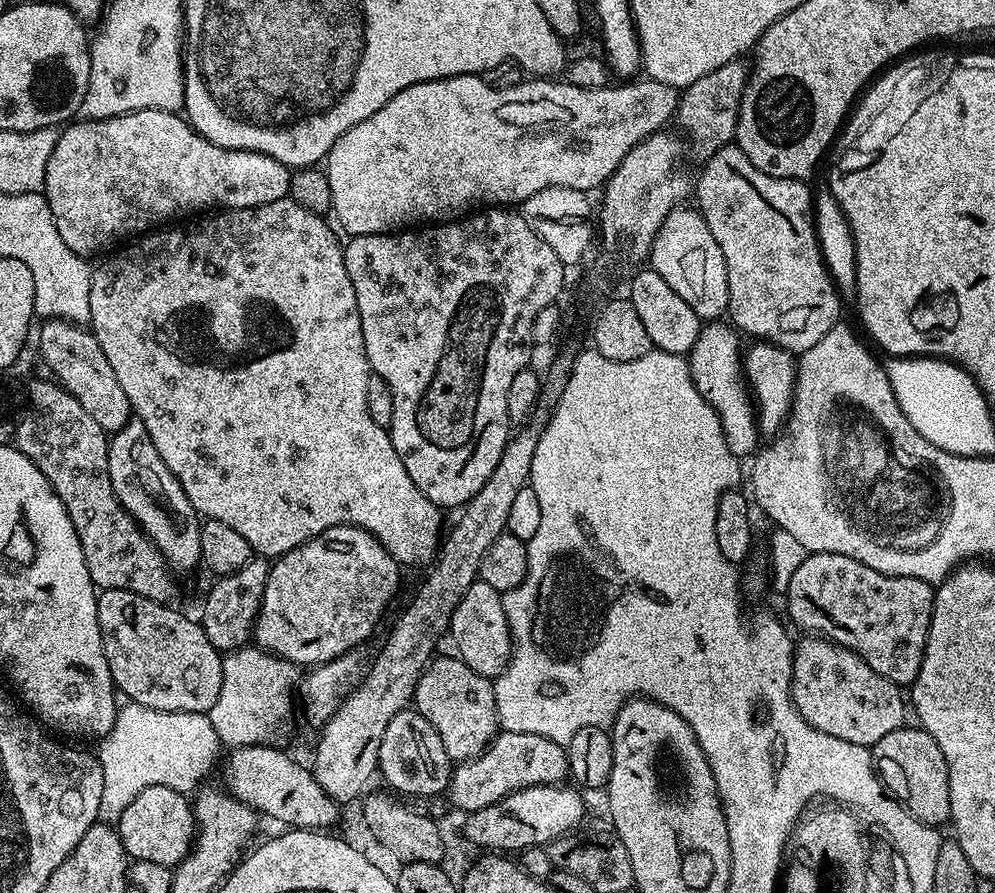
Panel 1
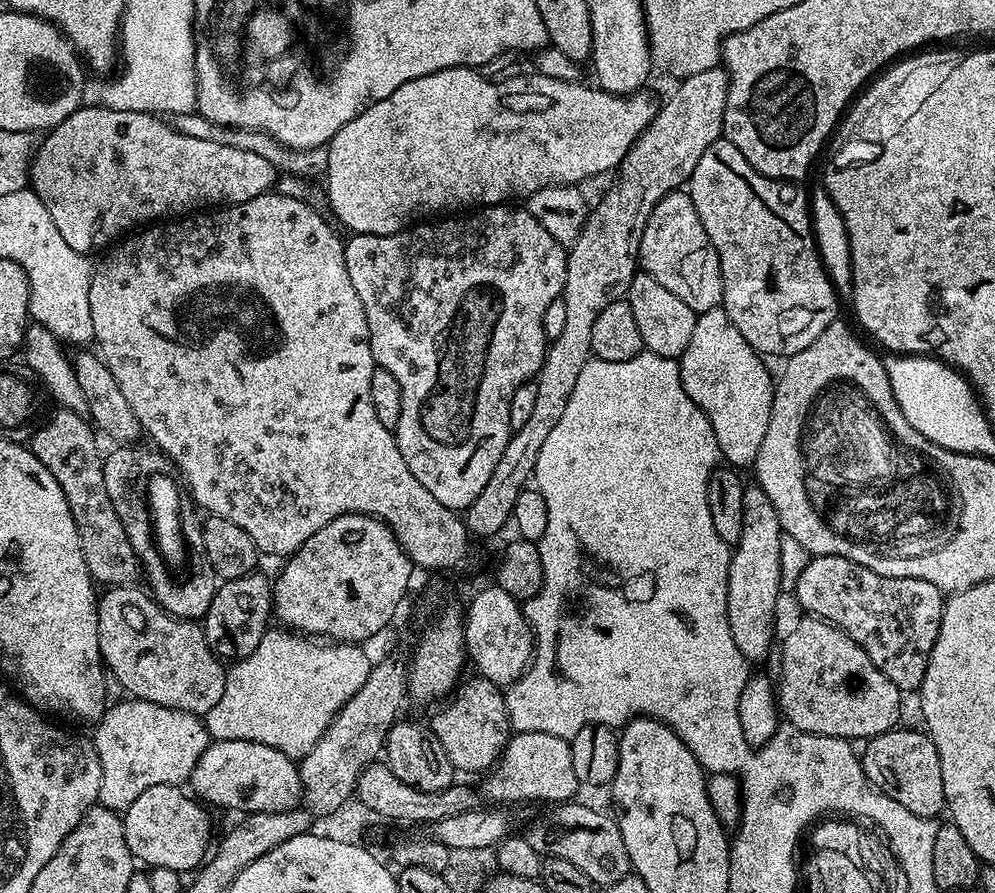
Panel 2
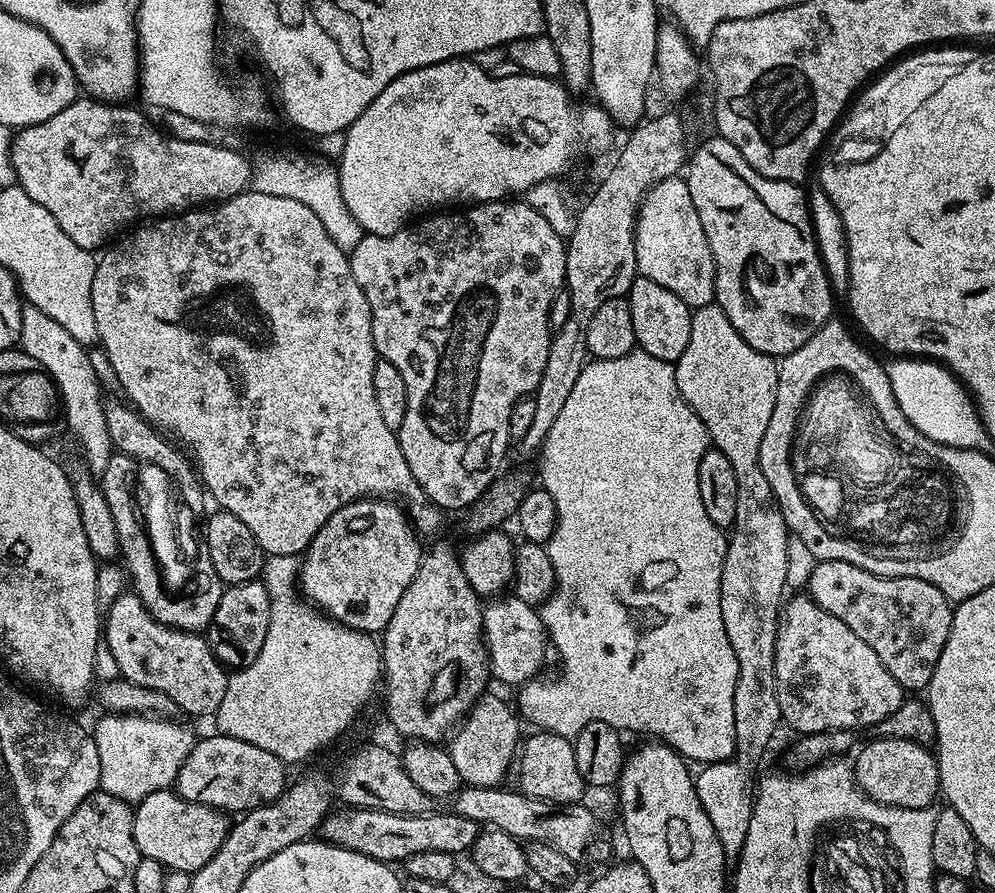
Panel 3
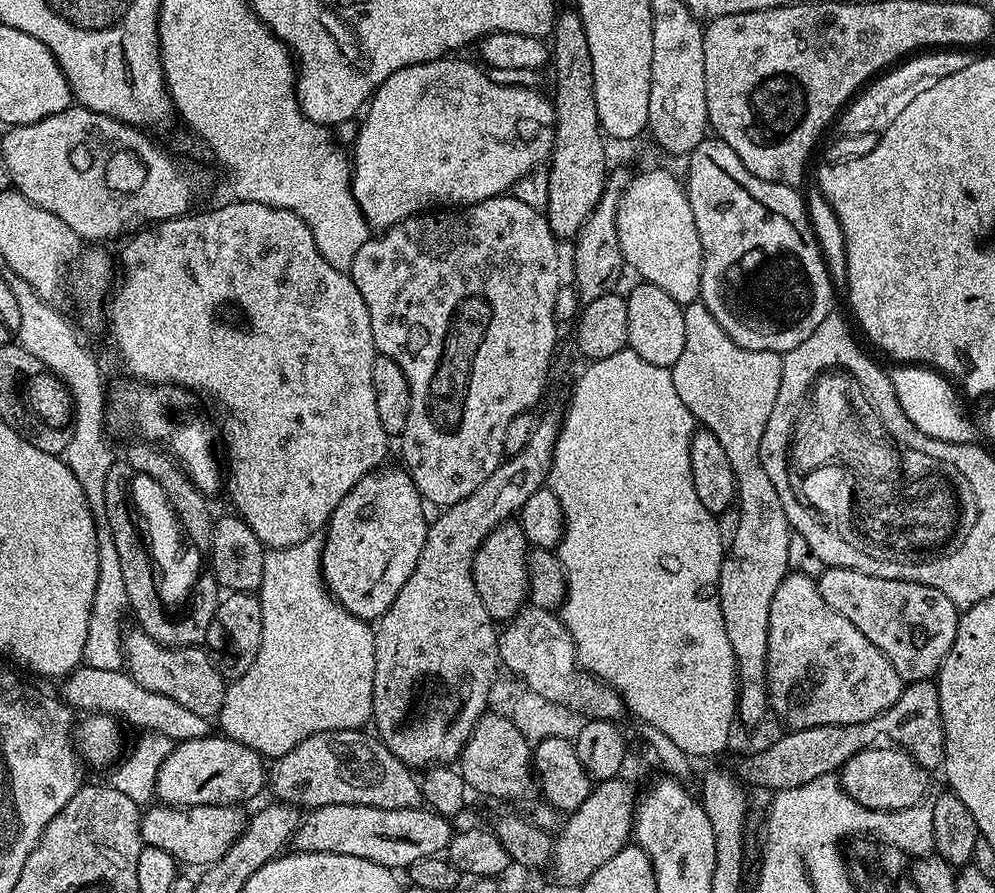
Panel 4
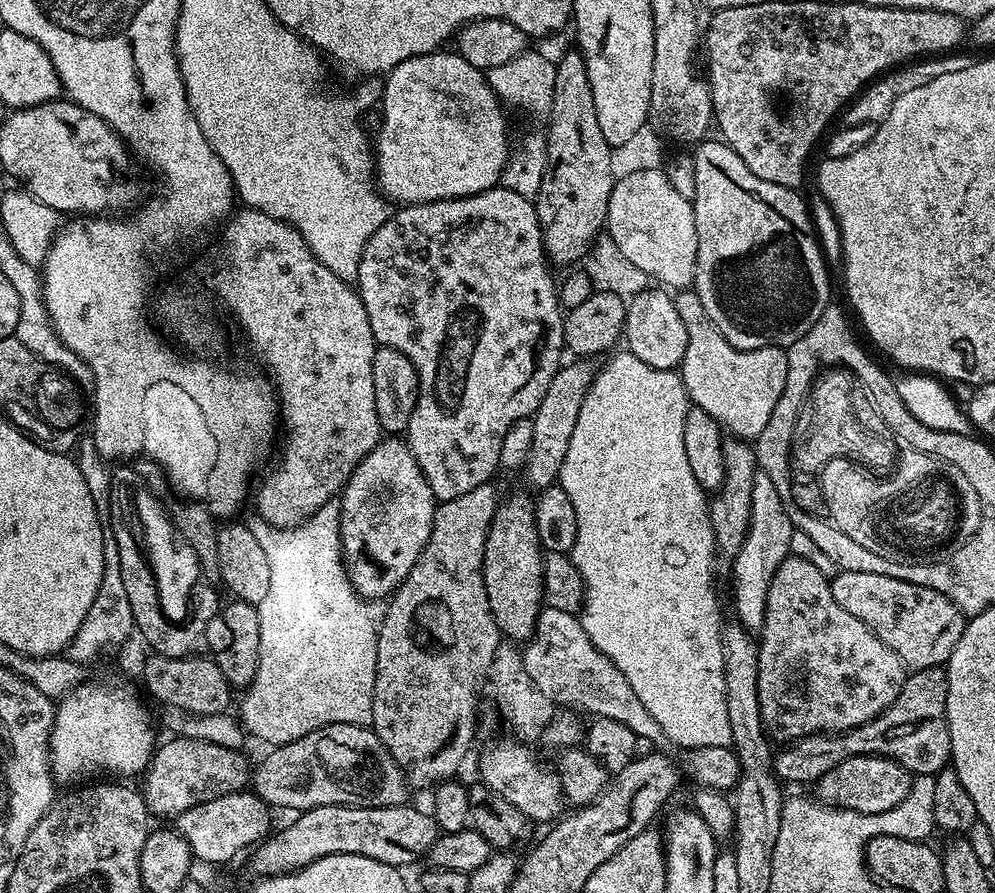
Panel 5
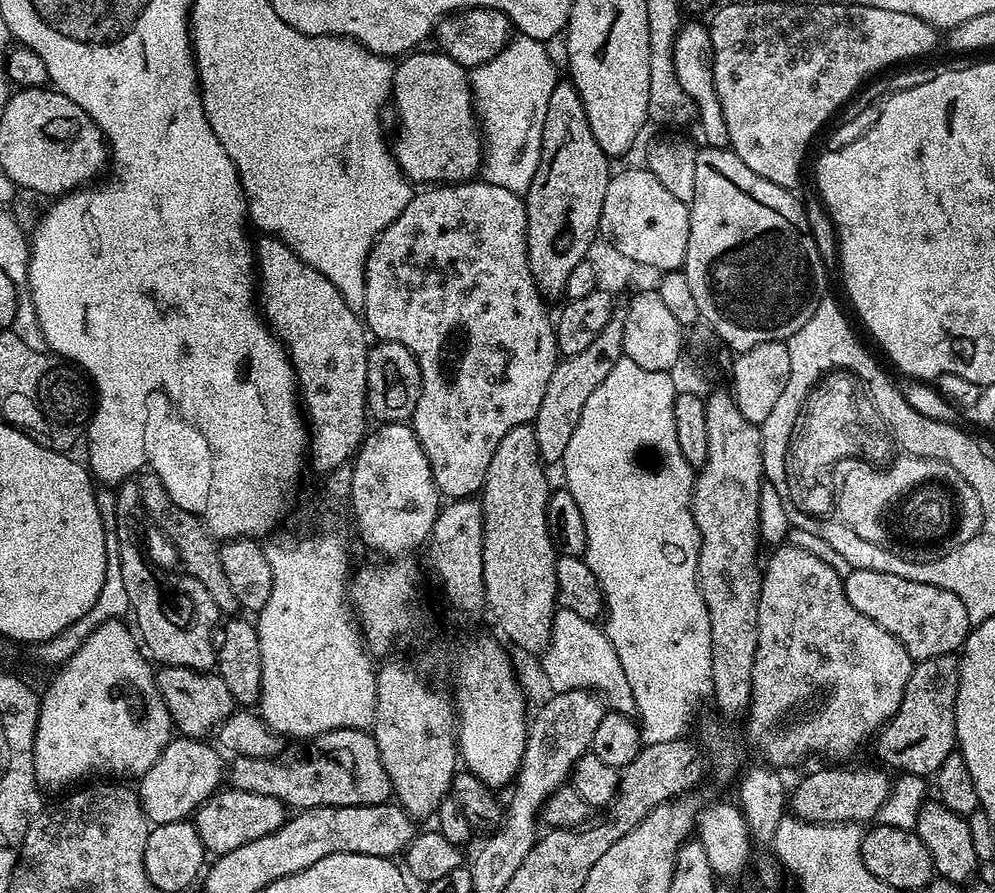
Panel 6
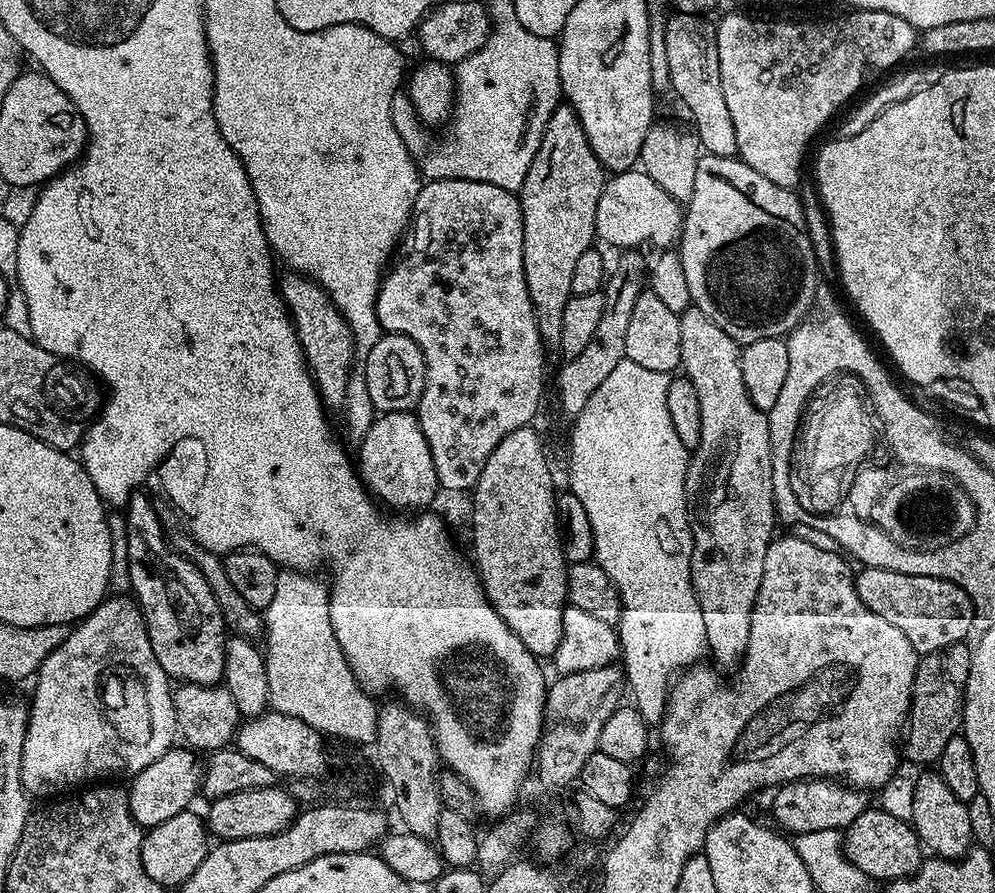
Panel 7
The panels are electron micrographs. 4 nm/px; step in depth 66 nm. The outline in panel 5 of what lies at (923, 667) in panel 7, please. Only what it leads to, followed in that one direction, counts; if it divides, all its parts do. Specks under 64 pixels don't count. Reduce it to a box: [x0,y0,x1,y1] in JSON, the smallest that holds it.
[782,667,952,785]

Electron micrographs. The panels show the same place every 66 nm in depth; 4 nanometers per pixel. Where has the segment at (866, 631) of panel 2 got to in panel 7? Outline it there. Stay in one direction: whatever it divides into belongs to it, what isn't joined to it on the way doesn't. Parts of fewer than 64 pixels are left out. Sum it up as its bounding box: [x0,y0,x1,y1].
[854,566,976,656]

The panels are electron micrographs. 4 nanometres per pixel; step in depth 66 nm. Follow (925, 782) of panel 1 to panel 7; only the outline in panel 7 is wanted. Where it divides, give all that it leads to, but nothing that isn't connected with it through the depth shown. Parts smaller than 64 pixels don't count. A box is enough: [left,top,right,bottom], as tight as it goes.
[771,778,870,837]

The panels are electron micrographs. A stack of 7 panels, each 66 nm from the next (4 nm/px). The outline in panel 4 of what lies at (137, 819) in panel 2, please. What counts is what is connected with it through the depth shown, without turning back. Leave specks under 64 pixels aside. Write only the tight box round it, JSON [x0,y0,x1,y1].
[140,803,246,870]

